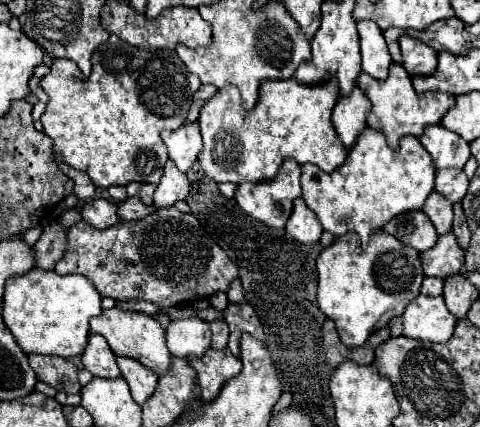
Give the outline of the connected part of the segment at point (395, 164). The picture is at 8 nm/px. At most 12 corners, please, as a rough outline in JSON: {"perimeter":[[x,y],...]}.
{"perimeter":[[369,127],[345,163],[301,171],[303,199],[333,237],[367,241],[421,209],[433,159]]}

